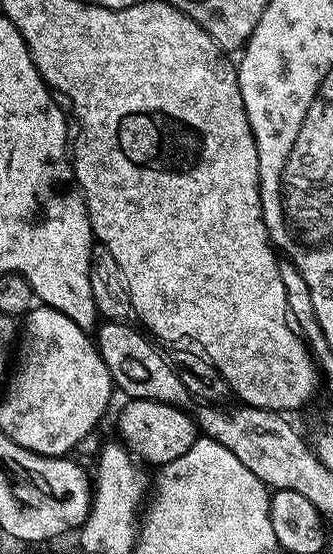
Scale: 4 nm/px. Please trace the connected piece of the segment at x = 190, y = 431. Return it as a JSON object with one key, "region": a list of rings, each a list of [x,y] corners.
{"region":[[[126,399],[124,403],[117,416],[117,428],[121,431],[120,443],[146,465],[154,464],[154,467],[160,468],[170,464],[180,455],[187,453],[199,439],[196,419],[186,409],[151,400]]]}

